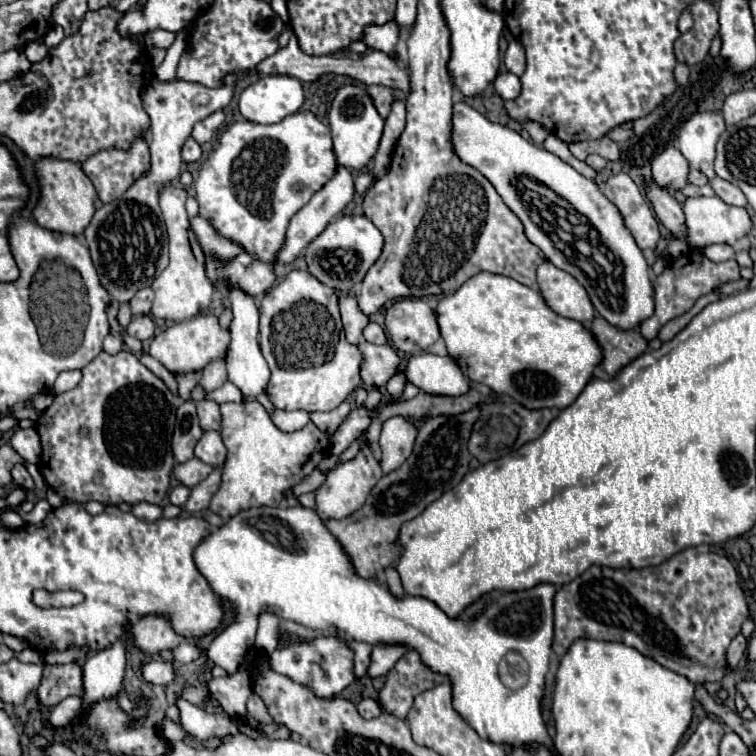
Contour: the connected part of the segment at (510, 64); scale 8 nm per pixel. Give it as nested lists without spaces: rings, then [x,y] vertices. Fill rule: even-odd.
[[[511,40],[503,62],[505,62],[509,72],[513,72],[515,76],[521,76],[525,72],[525,48],[523,48],[523,44],[517,40]]]

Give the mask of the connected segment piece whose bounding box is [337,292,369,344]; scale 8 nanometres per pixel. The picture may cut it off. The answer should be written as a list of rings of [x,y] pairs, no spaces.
[[[337,292],[339,296],[339,308],[341,308],[341,320],[343,328],[347,332],[347,340],[351,344],[359,344],[363,340],[363,328],[369,322],[369,316],[357,308],[357,296],[349,296],[347,292]]]

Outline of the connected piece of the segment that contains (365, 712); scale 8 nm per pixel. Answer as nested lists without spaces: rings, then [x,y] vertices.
[[[363,698],[359,704],[357,704],[357,710],[363,718],[377,718],[381,714],[381,704],[373,698]]]

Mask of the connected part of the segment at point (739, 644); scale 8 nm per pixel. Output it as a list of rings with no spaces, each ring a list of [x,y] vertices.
[[[737,634],[737,636],[733,638],[733,642],[731,642],[729,650],[727,650],[727,662],[729,662],[729,670],[731,670],[731,668],[735,668],[735,666],[737,666],[737,664],[743,660],[745,650],[747,650],[747,638],[745,638],[743,634]]]

